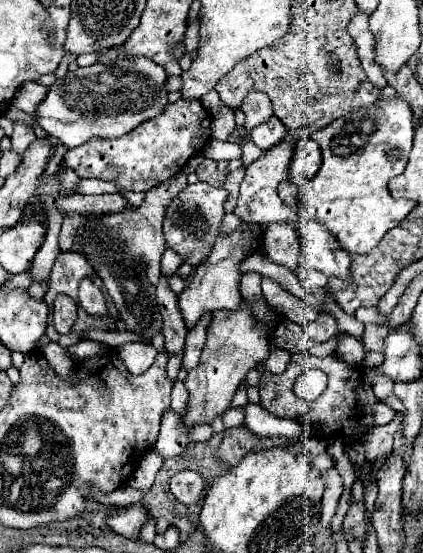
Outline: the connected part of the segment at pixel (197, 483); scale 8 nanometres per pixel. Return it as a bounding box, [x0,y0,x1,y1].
[169,469,207,507]

